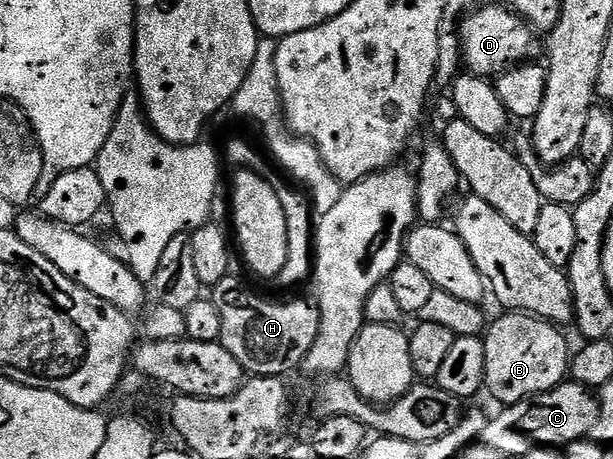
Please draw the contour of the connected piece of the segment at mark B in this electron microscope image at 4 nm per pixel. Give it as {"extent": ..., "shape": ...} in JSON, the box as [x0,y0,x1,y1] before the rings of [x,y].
{"extent":[483,312,571,407],"shape":[[[524,312],[505,314],[488,327],[483,340],[487,352],[484,387],[504,407],[560,386],[566,381],[571,368],[571,349],[556,323]]]}

